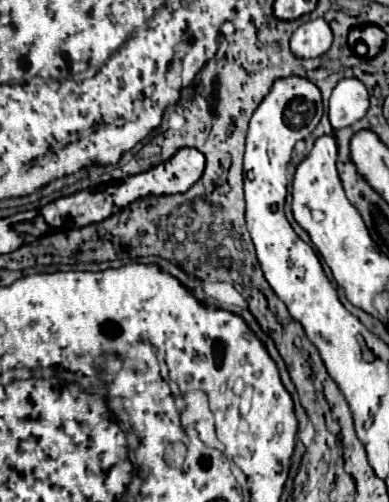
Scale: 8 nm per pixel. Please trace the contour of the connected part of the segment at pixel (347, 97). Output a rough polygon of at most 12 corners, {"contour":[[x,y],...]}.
{"contour":[[354,77],[330,95],[333,129],[356,123],[368,111],[368,89]]}

